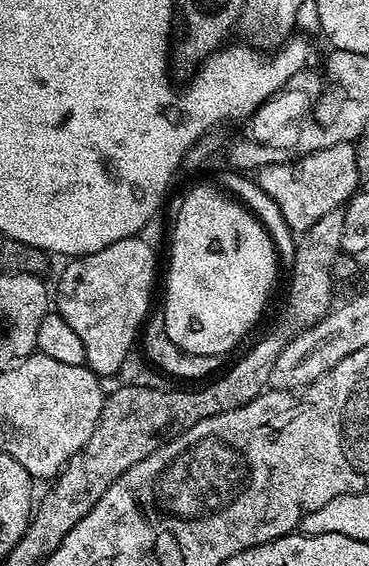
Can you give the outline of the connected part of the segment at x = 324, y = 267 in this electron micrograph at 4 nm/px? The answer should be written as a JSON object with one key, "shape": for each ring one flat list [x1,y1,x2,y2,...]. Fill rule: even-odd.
{"shape":[[339,209,332,213,324,213,324,217,320,217,320,221,316,221,316,225,312,225,297,236,298,244,294,247,294,268,290,271,290,296,286,299,286,327,290,333,297,333,314,323,319,323,332,309,332,302,330,303,330,285,332,286,330,270,336,255,343,252,340,245,343,227,344,210]]}

